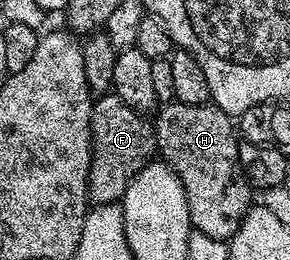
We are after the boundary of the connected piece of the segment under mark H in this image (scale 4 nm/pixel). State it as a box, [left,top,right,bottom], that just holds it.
[156,100,254,240]

